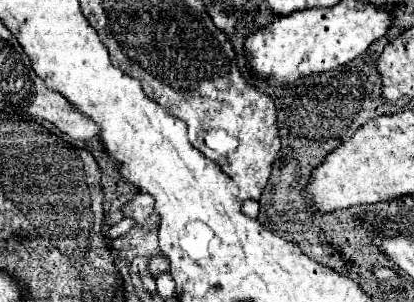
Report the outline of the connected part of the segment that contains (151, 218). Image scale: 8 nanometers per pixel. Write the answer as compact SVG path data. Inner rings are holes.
M139 193L133 201L123 205L123 213L125 217L133 217L137 225L145 227L155 227L155 223L159 221L159 215L153 211L153 197L147 193Z

